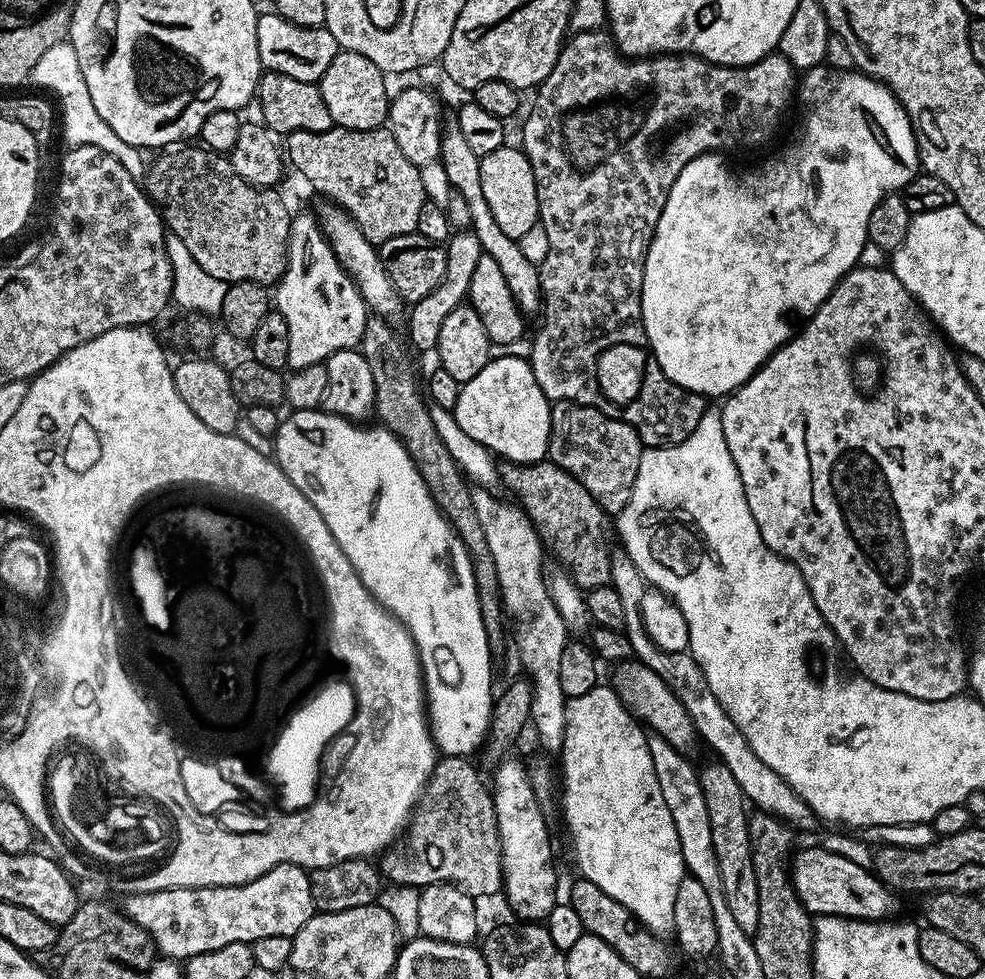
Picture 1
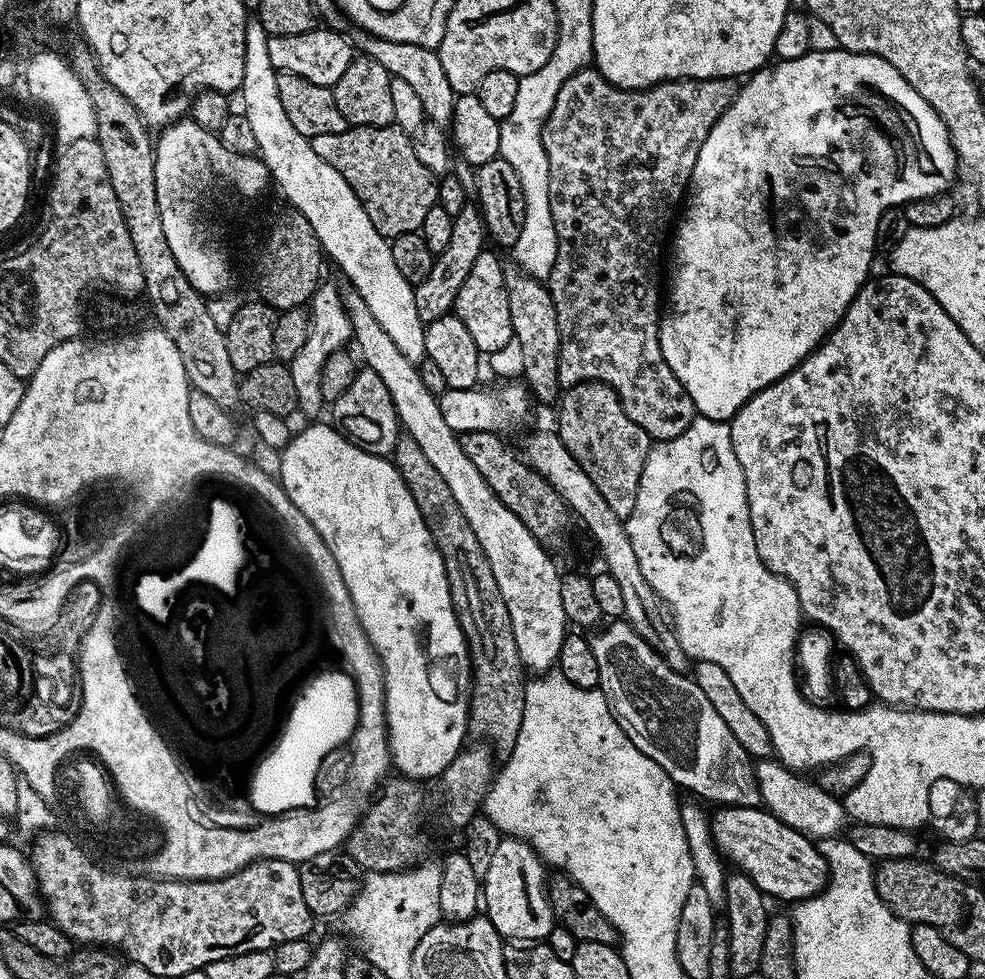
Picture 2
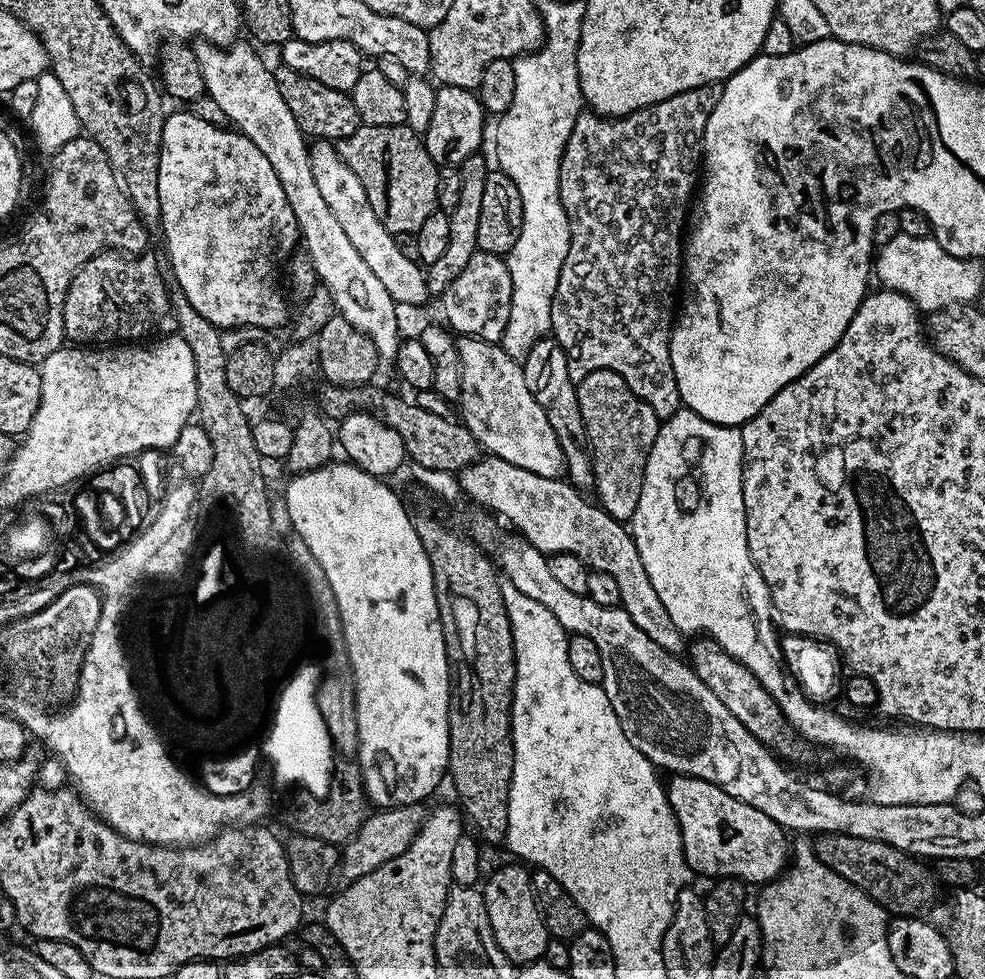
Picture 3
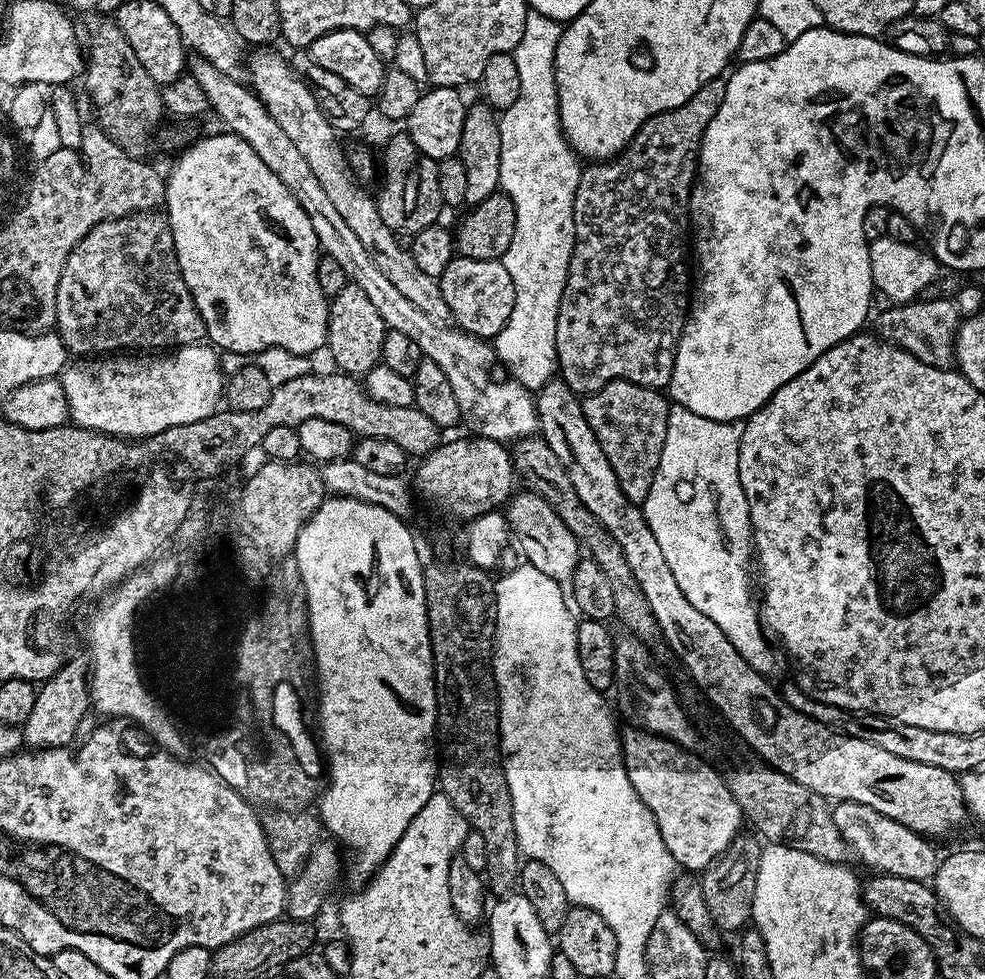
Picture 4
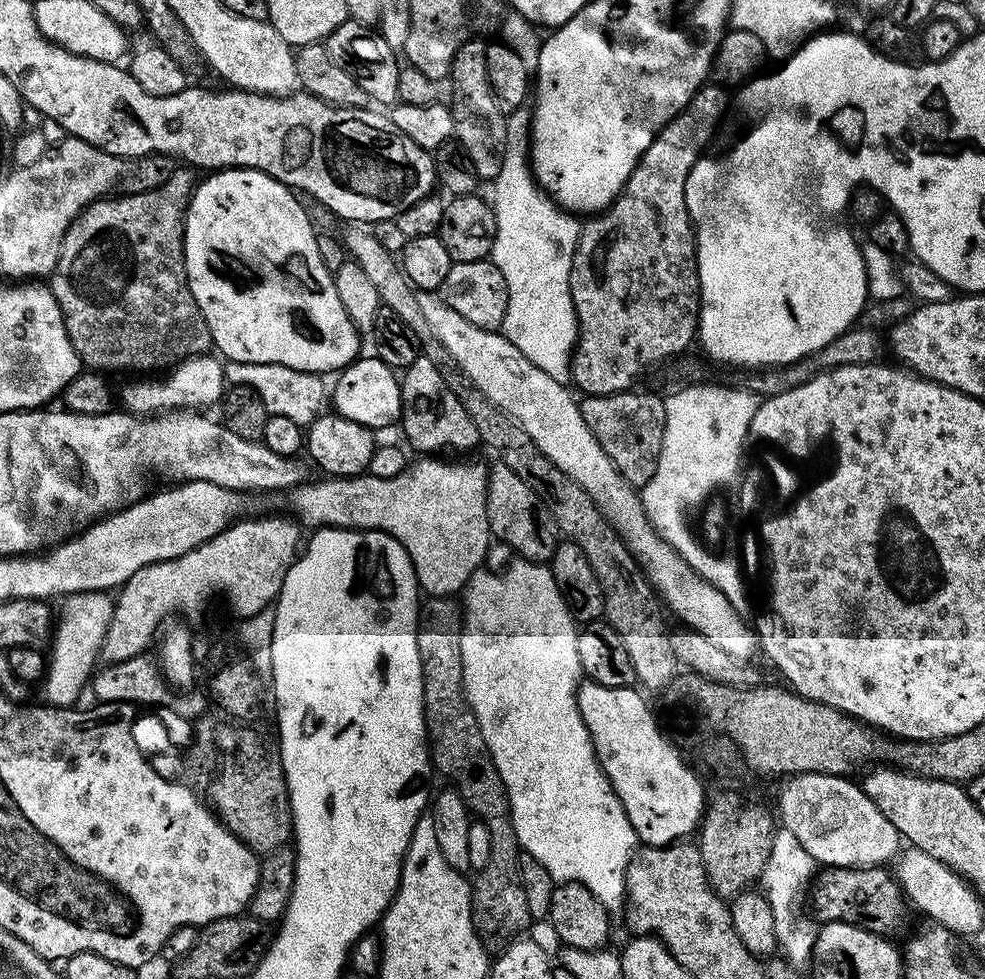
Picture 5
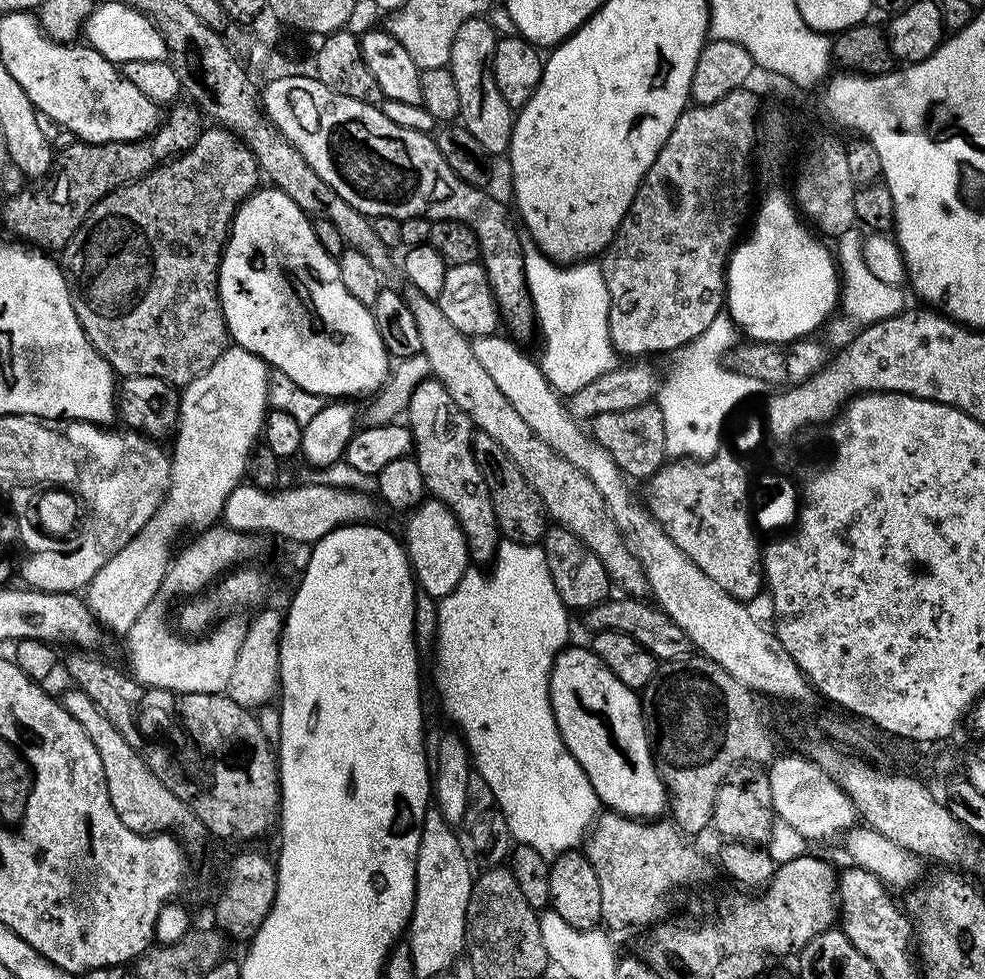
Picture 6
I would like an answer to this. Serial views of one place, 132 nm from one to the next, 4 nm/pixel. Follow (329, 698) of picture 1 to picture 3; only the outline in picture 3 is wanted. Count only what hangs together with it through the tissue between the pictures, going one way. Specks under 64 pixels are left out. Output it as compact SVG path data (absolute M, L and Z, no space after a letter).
M312 668L289 675L276 707L276 717L263 741L262 752L266 760L272 763L273 774L282 783L297 784L308 791L305 793L323 798L334 783L334 749L326 722L322 722L322 714L318 710L317 691L316 672L312 672Z

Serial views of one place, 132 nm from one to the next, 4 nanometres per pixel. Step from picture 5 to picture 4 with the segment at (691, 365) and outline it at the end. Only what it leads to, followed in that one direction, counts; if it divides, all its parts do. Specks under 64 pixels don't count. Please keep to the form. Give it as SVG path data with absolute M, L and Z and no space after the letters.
M917 298L906 304L887 307L876 316L874 332L879 339L914 354L918 362L926 362L935 368L953 367L956 332L960 329L962 315L952 298L934 302L924 302Z

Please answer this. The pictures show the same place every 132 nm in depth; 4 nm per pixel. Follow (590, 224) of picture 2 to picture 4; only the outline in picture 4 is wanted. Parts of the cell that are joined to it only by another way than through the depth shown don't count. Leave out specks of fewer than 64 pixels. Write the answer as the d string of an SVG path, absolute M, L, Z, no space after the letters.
M717 78L706 82L694 98L682 102L674 110L666 110L654 118L650 118L638 130L638 134L626 147L620 151L620 155L611 162L592 162L580 173L578 190L574 194L574 230L576 241L572 247L572 257L568 263L568 277L564 283L562 302L558 306L558 322L556 323L556 362L558 376L570 386L570 390L577 397L583 398L602 390L611 380L629 380L638 386L646 386L657 390L667 389L672 381L672 367L676 361L676 347L680 336L684 332L684 322L690 311L690 284L688 288L688 264L690 260L690 201L694 181L698 175L698 161L700 159L700 139L706 134L706 126L718 114L718 106L722 106L722 98L726 98L727 79Z

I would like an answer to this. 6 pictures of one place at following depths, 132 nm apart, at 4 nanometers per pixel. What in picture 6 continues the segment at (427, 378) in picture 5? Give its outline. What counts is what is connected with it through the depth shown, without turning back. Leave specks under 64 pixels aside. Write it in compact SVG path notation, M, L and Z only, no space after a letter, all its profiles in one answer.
M435 378L421 382L410 395L409 406L406 411L406 423L412 431L414 458L418 462L418 470L422 470L425 493L433 500L440 500L454 514L458 526L462 526L462 534L468 543L468 555L471 563L476 566L488 566L496 559L496 551L501 542L500 527L494 514L494 502L490 502L490 490L486 486L486 478L482 470L478 470L478 462L474 462L472 449L472 434L474 425L458 402L450 398L446 386Z

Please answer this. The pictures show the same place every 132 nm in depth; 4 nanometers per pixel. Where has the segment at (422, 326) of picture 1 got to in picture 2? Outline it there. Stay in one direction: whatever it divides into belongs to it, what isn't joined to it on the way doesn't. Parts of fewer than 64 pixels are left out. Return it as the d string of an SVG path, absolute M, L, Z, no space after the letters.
M465 206L456 216L453 216L454 230L450 237L450 243L444 252L439 253L433 262L433 268L426 278L415 285L413 294L418 316L423 325L434 322L438 318L449 315L455 309L458 290L462 290L462 282L466 282L466 274L470 274L474 267L474 258L478 258L480 252L485 251L486 233L480 218L479 211L475 207Z

